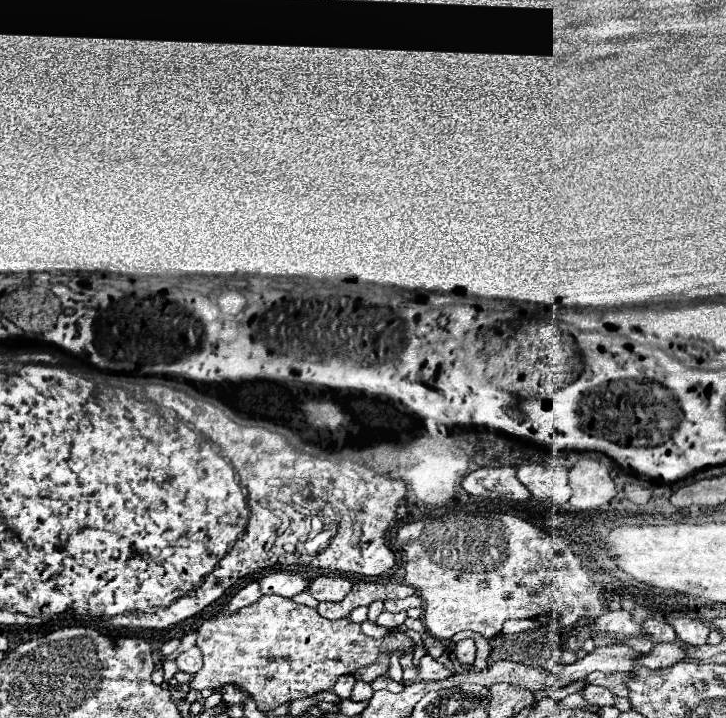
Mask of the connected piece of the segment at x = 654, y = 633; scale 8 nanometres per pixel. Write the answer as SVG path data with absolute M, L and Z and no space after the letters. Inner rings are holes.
M647 620L643 624L643 634L649 636L653 642L675 642L675 630L665 620Z

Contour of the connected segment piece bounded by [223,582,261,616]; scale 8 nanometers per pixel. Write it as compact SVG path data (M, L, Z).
M251 582L251 584L247 584L245 588L241 588L241 590L231 598L231 602L229 602L227 608L223 610L223 614L227 614L227 616L235 614L235 612L241 610L243 606L253 604L259 596L261 596L261 592L259 592L259 584L257 584L257 582Z

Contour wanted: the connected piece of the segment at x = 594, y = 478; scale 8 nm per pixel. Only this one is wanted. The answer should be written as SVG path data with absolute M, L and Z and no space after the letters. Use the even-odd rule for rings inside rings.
M581 458L569 470L569 486L573 490L569 504L577 510L597 510L617 496L609 468L593 458ZM577 466L581 466L583 470L577 470Z

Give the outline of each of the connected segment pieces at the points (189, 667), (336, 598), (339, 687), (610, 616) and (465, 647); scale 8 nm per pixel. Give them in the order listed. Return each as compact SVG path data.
M197 646L185 650L185 652L175 660L175 664L177 664L177 668L179 668L181 672L195 674L195 672L203 666L203 662L201 662L201 650L199 650Z
M319 576L309 582L307 592L317 602L341 602L341 598L345 598L351 586L353 584L343 576Z
M347 674L347 676L341 676L339 680L337 680L337 684L335 684L335 692L337 692L337 696L339 698L349 698L349 694L351 694L351 690L353 690L353 684L355 684L355 676L353 674Z
M617 610L617 612L605 612L595 620L595 628L599 632L611 632L617 634L619 638L631 638L637 636L641 632L641 628L637 624L633 624L631 616L625 610Z
M459 642L455 646L453 654L459 660L459 664L473 666L473 660L475 660L475 642Z

